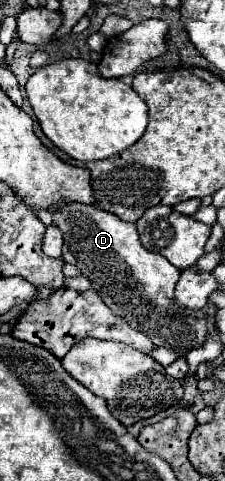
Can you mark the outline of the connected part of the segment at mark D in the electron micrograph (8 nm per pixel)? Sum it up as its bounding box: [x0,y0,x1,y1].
[52,204,208,358]

